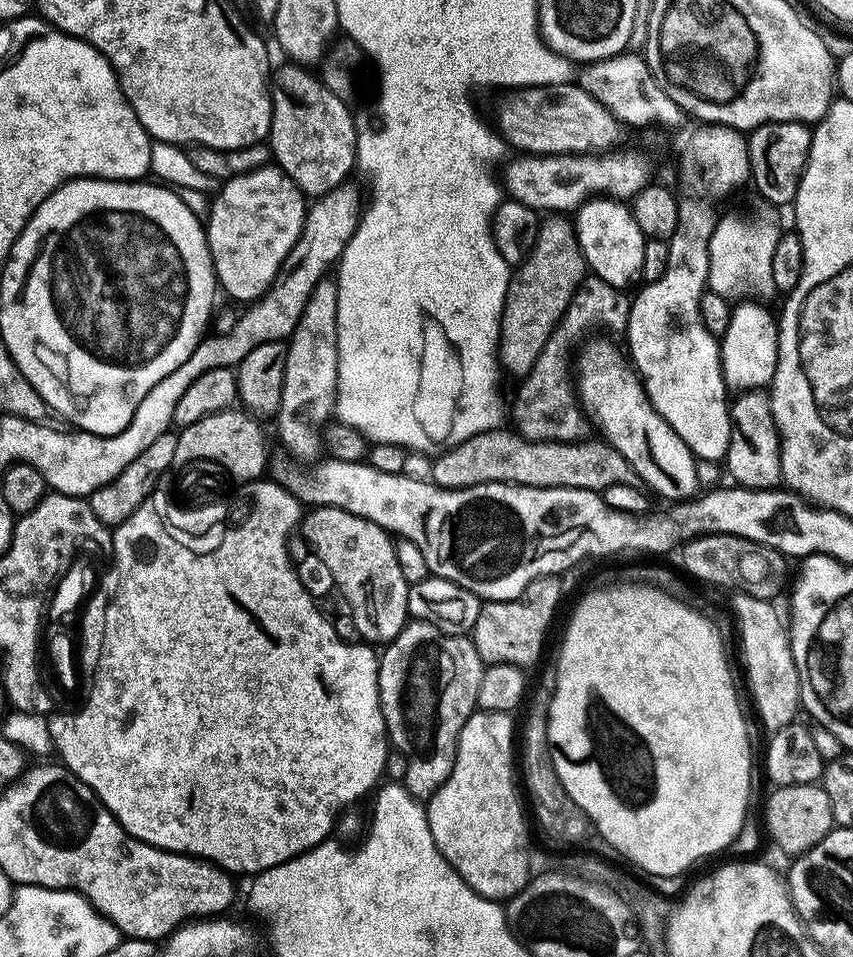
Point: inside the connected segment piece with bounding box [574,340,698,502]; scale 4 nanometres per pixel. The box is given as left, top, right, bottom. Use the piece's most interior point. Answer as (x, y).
(610, 391)

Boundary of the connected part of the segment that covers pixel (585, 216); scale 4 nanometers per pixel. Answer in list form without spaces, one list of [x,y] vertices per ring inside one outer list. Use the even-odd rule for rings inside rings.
[[[589,198],[575,209],[574,223],[584,263],[591,275],[621,290],[628,290],[635,280],[641,279],[642,250],[646,237],[642,230],[638,230],[638,222],[634,222],[631,207],[627,203],[611,198]]]

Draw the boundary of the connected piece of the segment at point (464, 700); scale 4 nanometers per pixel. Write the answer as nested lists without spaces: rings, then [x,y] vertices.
[[[412,620],[393,640],[388,641],[378,659],[378,690],[388,739],[393,749],[404,754],[412,752],[412,756],[407,757],[408,765],[402,781],[404,789],[415,800],[427,802],[444,785],[446,778],[450,778],[456,761],[458,738],[462,734],[462,726],[466,726],[476,708],[478,686],[482,684],[486,665],[467,635],[451,636],[421,620]]]

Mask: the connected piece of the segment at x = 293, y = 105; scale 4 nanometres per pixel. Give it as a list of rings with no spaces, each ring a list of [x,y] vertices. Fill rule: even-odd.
[[[284,62],[270,76],[272,130],[270,156],[305,197],[324,196],[349,179],[356,162],[356,120],[349,105],[307,67]]]

